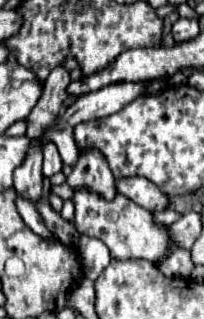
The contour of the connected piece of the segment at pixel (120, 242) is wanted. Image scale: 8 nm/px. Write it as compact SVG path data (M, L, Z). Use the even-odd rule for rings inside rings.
M78 189L72 197L74 207L76 207L76 217L74 217L74 227L90 237L98 237L100 241L106 243L110 249L110 255L114 259L148 259L148 261L158 261L158 257L164 257L168 251L174 249L168 227L154 223L154 215L134 201L130 201L124 195L118 195L114 201L106 201L96 193L90 193L86 189Z

